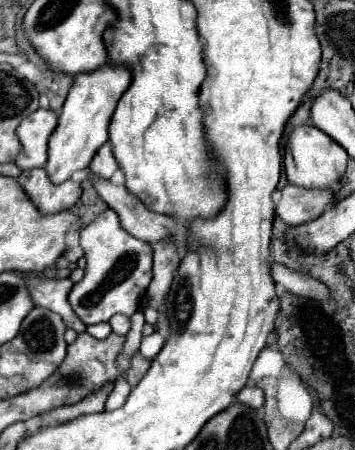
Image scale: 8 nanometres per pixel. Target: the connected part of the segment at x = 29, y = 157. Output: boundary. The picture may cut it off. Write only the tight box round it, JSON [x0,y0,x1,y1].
[16,108,56,170]

